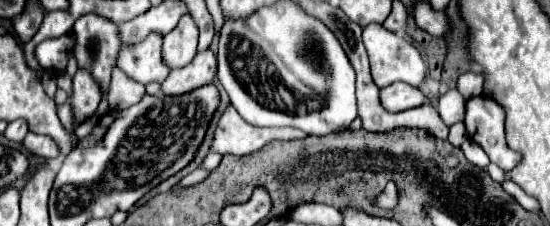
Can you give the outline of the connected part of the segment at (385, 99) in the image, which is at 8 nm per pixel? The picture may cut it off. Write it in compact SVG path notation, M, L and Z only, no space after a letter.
M394 82L380 90L380 100L386 110L402 112L402 110L422 106L428 100L428 96L420 88L414 88L404 82Z

